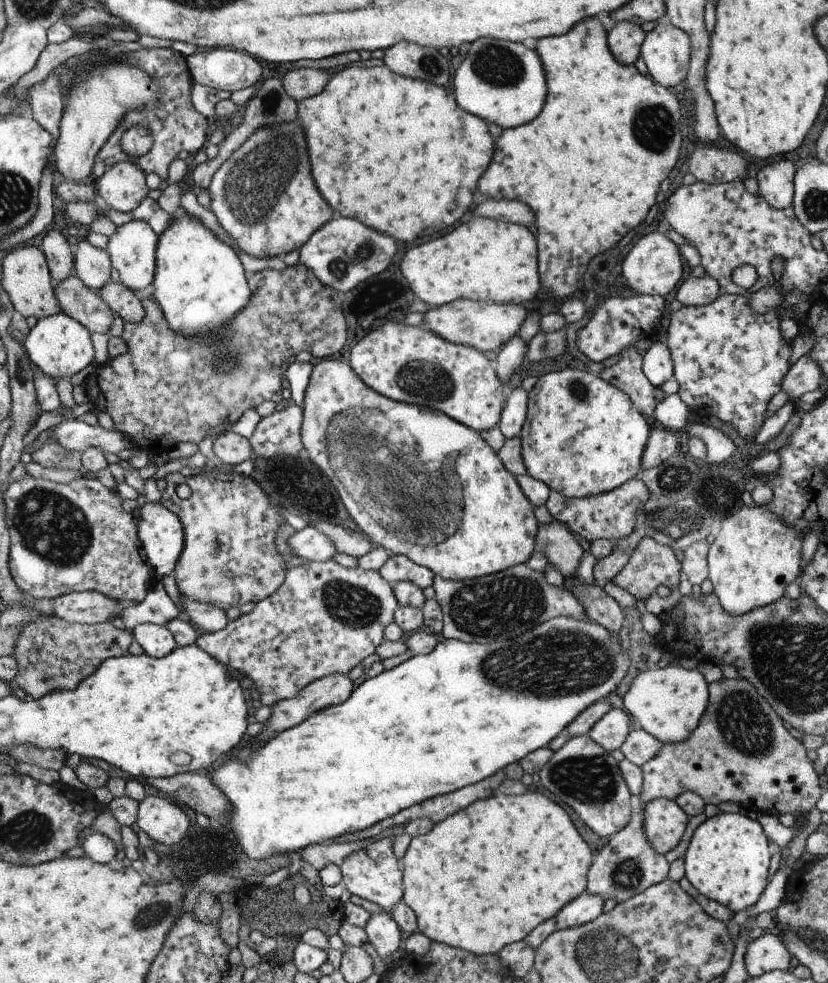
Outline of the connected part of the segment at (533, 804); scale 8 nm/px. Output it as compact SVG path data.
M528 791L522 795L495 794L488 800L478 800L478 802L468 806L466 810L462 810L462 812L458 812L458 814L446 818L446 820L437 822L428 834L414 837L411 840L401 861L403 869L403 899L417 916L417 929L431 941L459 948L473 955L496 955L504 946L523 941L531 930L534 930L539 924L548 919L554 919L563 906L580 896L586 890L587 874L593 859L590 847L588 847L584 838L578 834L578 830L574 828L574 823L570 820L570 816L556 802L552 802L548 796L544 796L542 792Z

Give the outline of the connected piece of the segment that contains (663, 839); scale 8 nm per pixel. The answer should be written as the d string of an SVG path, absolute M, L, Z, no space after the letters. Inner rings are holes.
M667 798L648 801L643 808L643 829L650 846L659 855L675 849L684 836L689 816Z

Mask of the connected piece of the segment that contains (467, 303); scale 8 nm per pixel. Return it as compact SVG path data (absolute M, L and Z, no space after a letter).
M456 299L441 307L430 309L425 315L422 326L449 340L451 343L471 346L479 351L498 350L514 335L518 334L520 326L528 317L530 311L522 304L488 301L473 301L470 299Z

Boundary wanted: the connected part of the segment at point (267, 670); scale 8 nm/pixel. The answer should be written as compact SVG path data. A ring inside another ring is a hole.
M332 559L308 561L302 566L288 568L288 576L280 588L257 602L250 613L241 614L216 632L202 634L195 644L218 662L250 677L254 695L263 705L270 707L298 695L305 686L321 678L357 673L362 660L374 654L384 641L384 629L393 622L398 607L393 585L378 571L343 567Z

